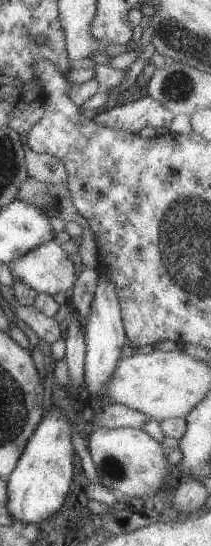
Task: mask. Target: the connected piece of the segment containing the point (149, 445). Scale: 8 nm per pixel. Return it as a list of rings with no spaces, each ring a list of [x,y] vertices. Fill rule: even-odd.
[[[96,427],[89,433],[88,448],[101,484],[125,497],[154,497],[169,482],[168,464],[162,444],[142,429]]]

